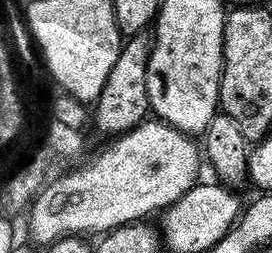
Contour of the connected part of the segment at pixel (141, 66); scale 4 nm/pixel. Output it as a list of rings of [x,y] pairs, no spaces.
[[[148,31],[127,36],[118,53],[118,61],[114,61],[114,69],[110,69],[110,77],[106,77],[106,85],[102,85],[102,93],[94,100],[94,123],[96,119],[97,129],[105,131],[108,137],[123,135],[149,118],[146,65],[153,42],[153,36]]]

